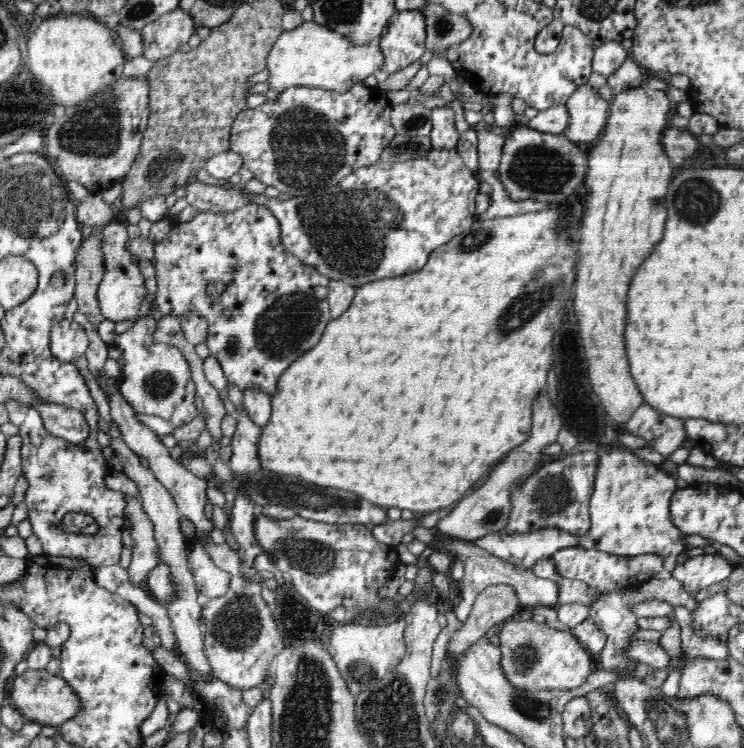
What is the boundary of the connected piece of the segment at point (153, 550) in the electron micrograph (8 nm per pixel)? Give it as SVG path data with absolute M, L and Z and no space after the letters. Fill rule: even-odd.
M138 498L125 500L124 518L130 523L130 536L134 540L128 577L133 586L144 585L148 572L160 564L159 546L154 538L154 526Z

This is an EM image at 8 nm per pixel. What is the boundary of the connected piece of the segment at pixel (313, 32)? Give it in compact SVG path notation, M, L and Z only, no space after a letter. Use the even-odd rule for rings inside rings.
M313 20L304 21L301 26L286 30L278 36L266 57L269 72L267 81L269 88L276 92L295 86L348 92L359 80L372 76L383 62L380 39L370 45L354 45L330 28L324 28Z

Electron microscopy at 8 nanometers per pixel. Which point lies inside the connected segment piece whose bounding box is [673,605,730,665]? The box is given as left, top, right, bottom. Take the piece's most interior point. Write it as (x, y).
(694, 648)

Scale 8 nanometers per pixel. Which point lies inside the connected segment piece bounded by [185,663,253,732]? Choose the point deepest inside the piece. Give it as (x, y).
(214, 693)

